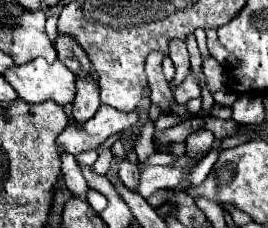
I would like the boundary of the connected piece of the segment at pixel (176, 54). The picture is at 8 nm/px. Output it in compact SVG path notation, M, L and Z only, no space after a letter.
M172 41L170 43L170 59L172 59L174 67L176 67L176 77L172 79L170 85L172 85L172 89L176 89L184 81L184 77L188 75L188 71L190 71L188 49L186 49L186 45L182 41Z

